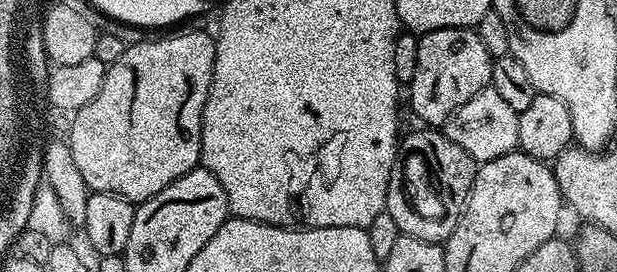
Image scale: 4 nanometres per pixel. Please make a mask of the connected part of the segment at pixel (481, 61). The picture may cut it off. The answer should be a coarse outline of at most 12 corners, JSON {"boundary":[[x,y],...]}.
{"boundary":[[477,30],[418,40],[410,107],[442,125],[490,86]]}

